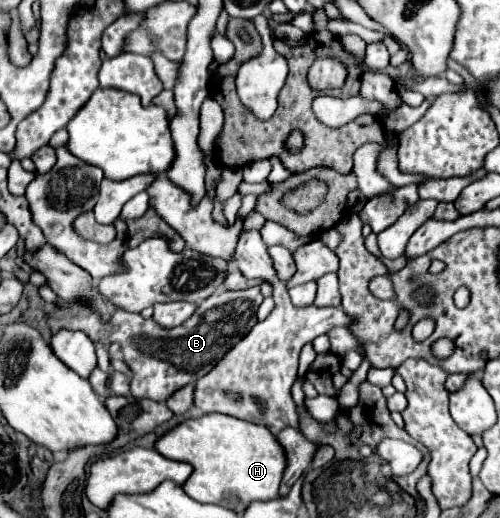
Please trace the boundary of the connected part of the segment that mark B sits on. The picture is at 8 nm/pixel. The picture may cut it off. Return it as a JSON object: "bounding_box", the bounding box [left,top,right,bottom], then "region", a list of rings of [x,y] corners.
{"bounding_box":[46,286,264,402],"region":[[[252,286],[246,290],[226,290],[222,294],[214,294],[200,302],[196,312],[178,328],[166,330],[164,326],[144,320],[140,314],[124,312],[116,308],[108,322],[102,322],[88,306],[74,306],[74,302],[58,300],[54,308],[48,312],[46,322],[52,334],[58,330],[82,330],[94,342],[102,344],[120,344],[124,362],[132,370],[130,392],[134,398],[150,398],[154,402],[166,402],[178,388],[196,382],[202,374],[208,374],[238,340],[242,340],[256,320],[256,308],[262,304],[264,296],[260,286]]]}

